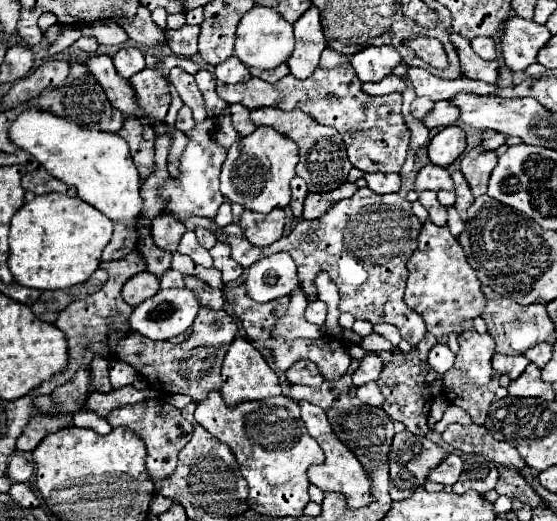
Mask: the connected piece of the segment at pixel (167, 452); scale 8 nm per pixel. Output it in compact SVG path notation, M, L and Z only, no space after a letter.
M145 399L139 403L119 407L119 409L111 411L107 421L113 427L123 425L123 427L129 427L131 431L135 431L137 435L141 435L141 439L145 441L145 447L147 447L147 473L153 483L167 479L175 471L177 453L191 439L191 433L193 433L193 425L183 419L181 411L161 399Z

